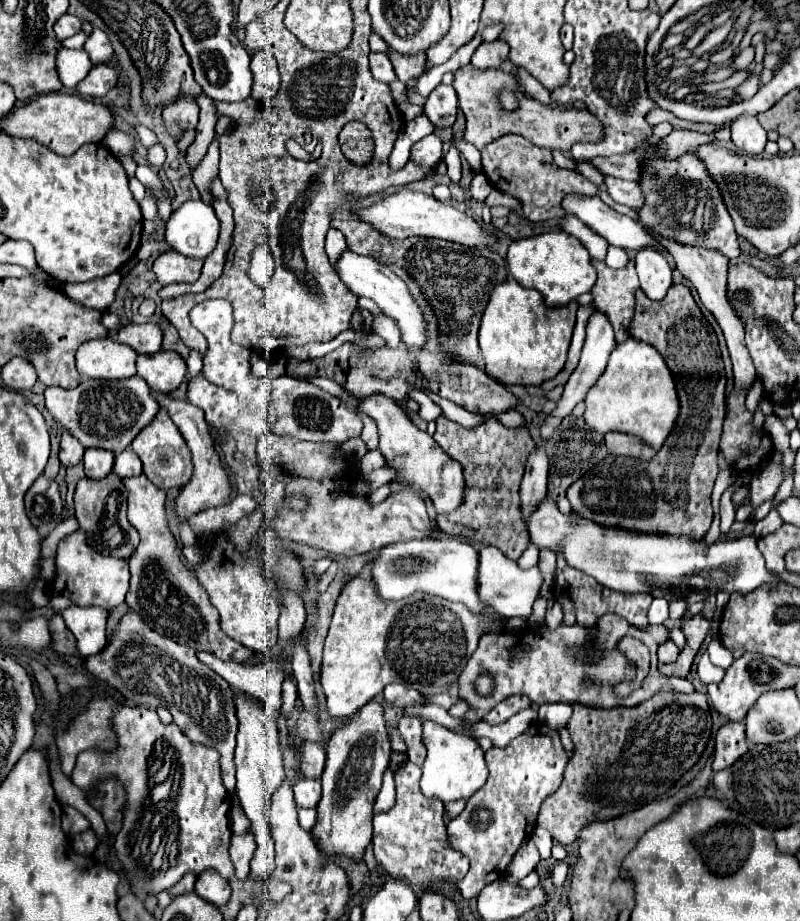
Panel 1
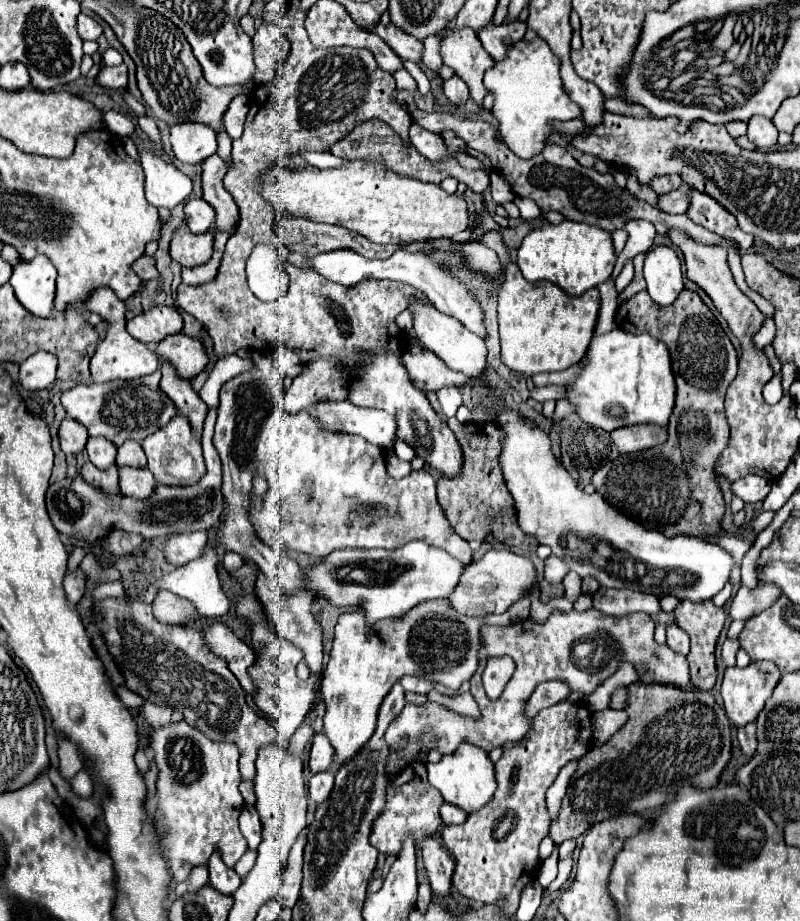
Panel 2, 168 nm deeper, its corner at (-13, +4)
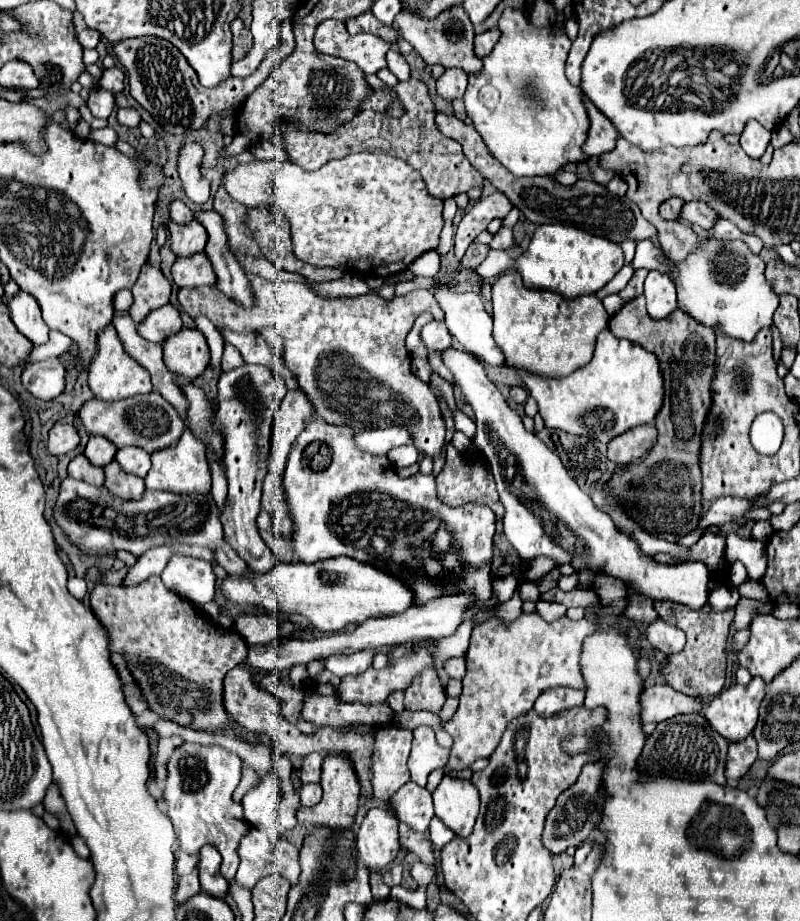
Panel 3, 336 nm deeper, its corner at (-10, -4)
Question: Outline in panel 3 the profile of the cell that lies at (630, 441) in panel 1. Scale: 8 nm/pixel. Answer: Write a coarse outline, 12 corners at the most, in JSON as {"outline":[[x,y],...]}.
{"outline":[[652,424],[632,428],[608,444],[618,466],[638,462],[656,444]]}

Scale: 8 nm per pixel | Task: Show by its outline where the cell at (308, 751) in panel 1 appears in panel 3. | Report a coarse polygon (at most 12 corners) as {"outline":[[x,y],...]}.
{"outline":[[306,756],[300,768],[302,782],[320,782],[322,756]]}

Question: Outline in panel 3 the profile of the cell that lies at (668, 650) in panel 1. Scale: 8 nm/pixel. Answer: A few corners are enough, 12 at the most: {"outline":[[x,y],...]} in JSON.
{"outline":[[656,620],[646,638],[666,656],[682,652],[684,632]]}

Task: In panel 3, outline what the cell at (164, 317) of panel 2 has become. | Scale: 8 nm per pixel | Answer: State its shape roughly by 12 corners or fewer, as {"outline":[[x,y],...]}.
{"outline":[[172,304],[152,310],[138,334],[164,342],[182,328]]}

